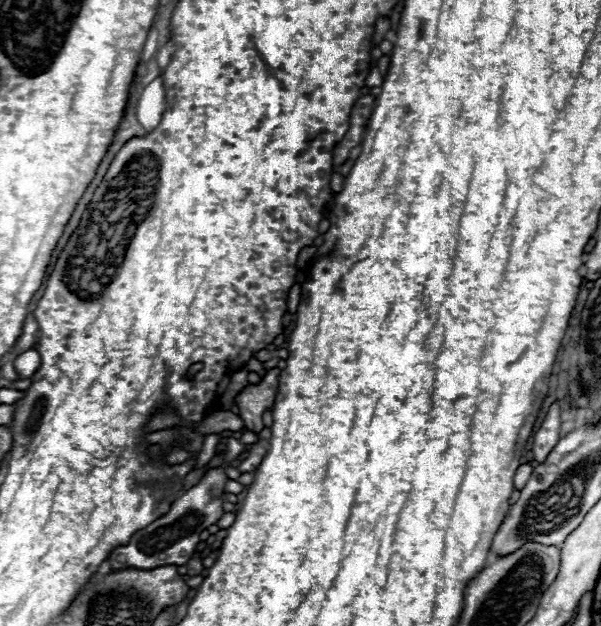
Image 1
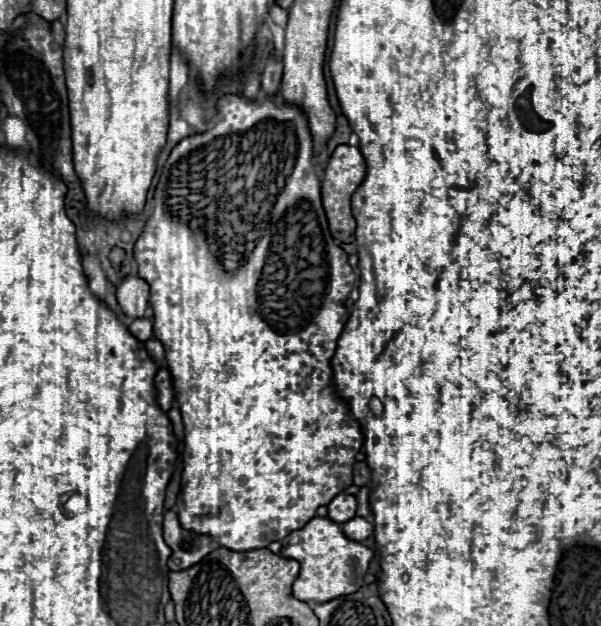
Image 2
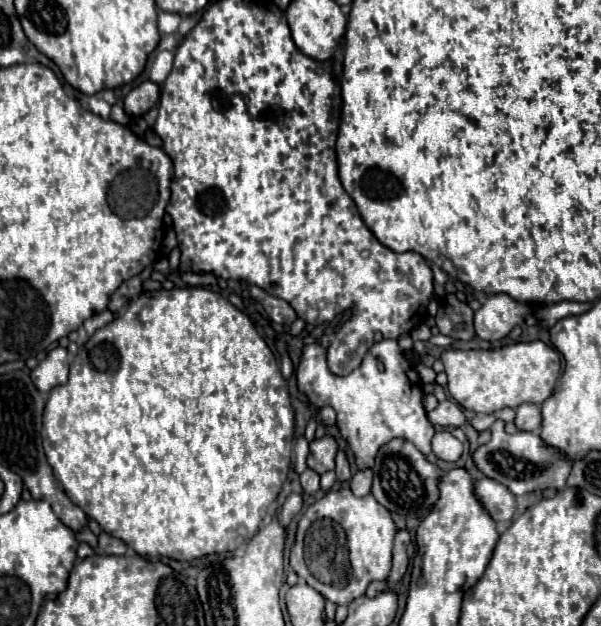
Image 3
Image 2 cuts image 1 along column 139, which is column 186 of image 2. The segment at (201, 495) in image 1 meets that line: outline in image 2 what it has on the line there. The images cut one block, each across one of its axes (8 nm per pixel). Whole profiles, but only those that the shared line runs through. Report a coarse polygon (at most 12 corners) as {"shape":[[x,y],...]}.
{"shape":[[176,512],[164,514],[164,540],[174,572],[220,548],[208,536],[184,530]]}

